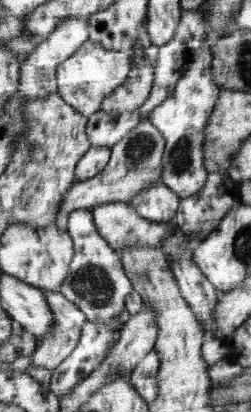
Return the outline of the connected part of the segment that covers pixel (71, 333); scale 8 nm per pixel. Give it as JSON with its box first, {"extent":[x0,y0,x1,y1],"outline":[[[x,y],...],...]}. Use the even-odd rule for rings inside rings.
{"extent":[31,291,87,371],"outline":[[[42,291],[55,313],[55,326],[43,336],[33,352],[31,365],[52,371],[78,344],[87,316],[74,302],[67,300],[60,291]]]}

